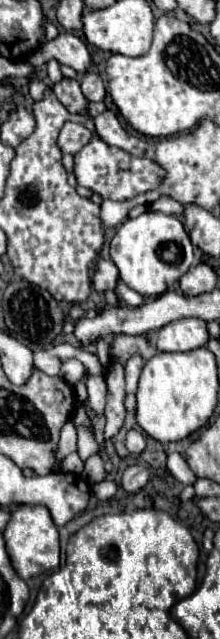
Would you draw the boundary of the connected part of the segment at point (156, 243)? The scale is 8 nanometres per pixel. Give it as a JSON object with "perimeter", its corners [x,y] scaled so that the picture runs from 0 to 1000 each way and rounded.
{"perimeter":[[[668,329],[541,354],[505,376],[505,407],[541,423],[541,435],[595,454],[668,466],[714,466],[859,423],[877,410],[877,385],[805,338]]]}

